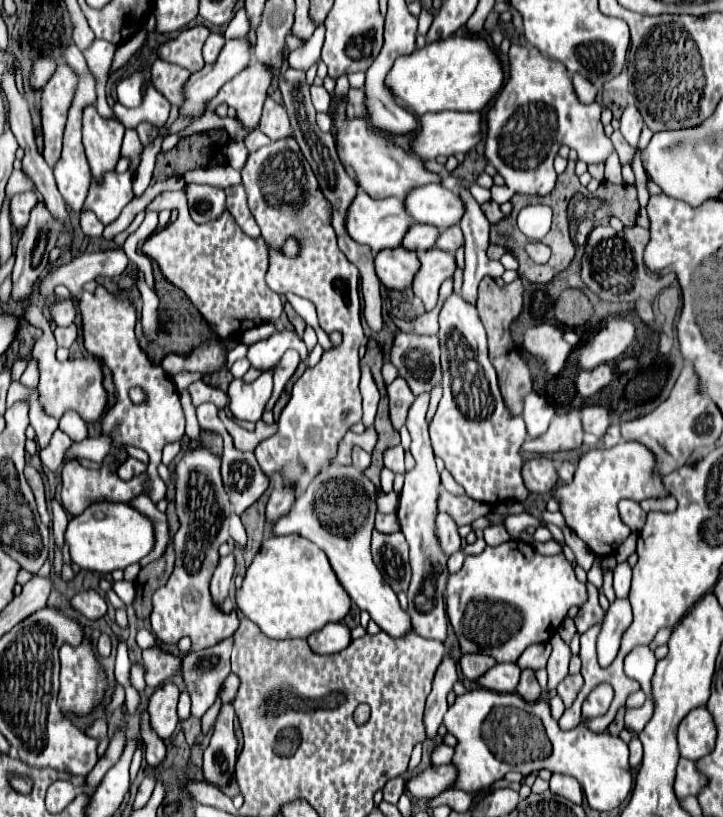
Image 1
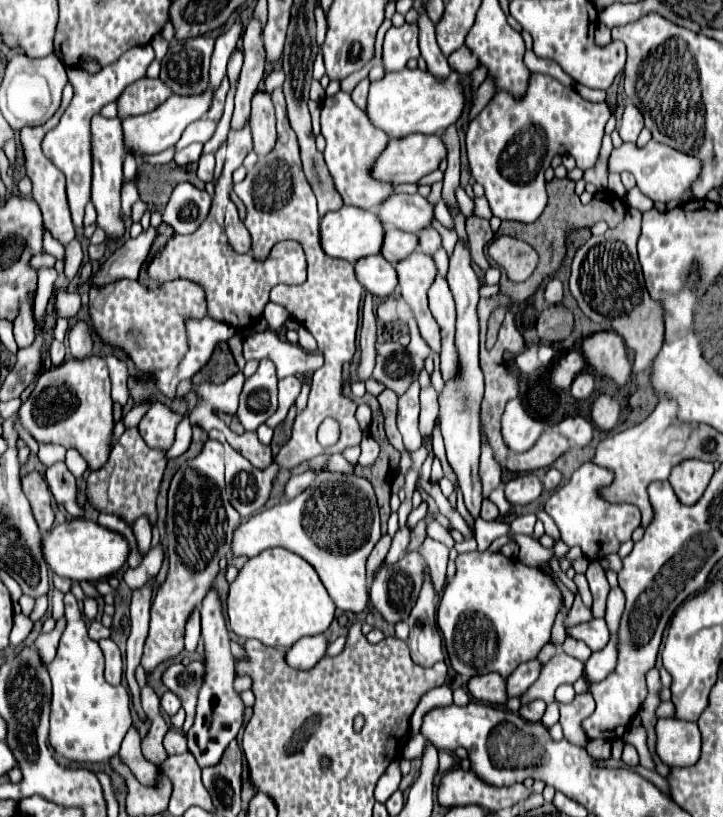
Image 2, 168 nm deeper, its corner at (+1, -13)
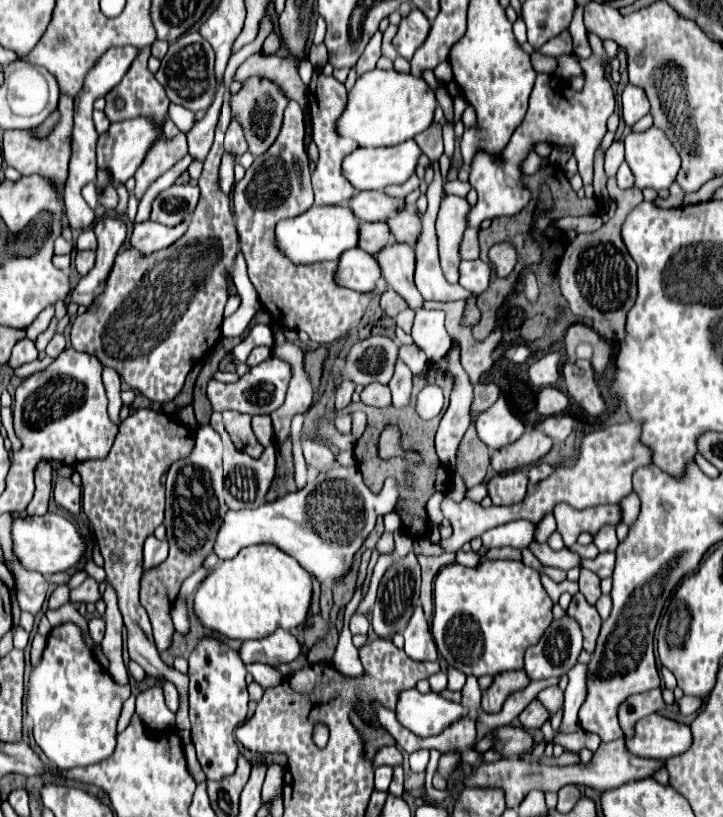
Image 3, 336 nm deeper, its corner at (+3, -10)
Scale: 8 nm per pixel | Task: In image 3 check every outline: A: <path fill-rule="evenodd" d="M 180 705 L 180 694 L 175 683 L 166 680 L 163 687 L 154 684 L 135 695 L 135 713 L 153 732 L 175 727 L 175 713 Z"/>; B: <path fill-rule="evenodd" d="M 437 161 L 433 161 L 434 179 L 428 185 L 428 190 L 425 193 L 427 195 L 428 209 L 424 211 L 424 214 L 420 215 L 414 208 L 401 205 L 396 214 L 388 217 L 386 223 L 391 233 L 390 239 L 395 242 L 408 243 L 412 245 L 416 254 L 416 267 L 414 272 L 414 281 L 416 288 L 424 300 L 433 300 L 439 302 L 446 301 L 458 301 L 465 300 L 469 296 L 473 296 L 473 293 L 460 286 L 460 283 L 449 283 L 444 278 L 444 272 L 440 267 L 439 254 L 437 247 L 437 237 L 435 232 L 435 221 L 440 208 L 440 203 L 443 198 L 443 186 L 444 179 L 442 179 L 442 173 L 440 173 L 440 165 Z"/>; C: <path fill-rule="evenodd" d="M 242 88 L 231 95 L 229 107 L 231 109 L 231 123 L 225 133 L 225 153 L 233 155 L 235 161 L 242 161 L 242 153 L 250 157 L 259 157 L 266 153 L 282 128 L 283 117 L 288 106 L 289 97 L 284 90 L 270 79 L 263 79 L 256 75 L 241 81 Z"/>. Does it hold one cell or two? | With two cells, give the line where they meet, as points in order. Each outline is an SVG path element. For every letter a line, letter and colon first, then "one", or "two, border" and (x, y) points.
A: two, border (163, 687), (162, 694), (165, 705), (174, 713)
B: two, border (421, 215), (419, 234), (414, 246)
C: two, border (231, 120), (234, 119), (241, 127), (248, 154)

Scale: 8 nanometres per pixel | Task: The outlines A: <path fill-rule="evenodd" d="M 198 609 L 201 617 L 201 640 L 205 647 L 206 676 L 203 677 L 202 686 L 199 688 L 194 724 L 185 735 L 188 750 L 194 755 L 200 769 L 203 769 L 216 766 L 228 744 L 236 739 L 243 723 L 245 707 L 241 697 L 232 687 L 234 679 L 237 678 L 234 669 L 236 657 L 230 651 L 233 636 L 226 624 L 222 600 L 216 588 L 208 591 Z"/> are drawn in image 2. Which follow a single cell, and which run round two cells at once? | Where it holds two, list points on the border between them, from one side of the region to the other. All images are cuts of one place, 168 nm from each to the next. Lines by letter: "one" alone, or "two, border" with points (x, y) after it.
A: one

